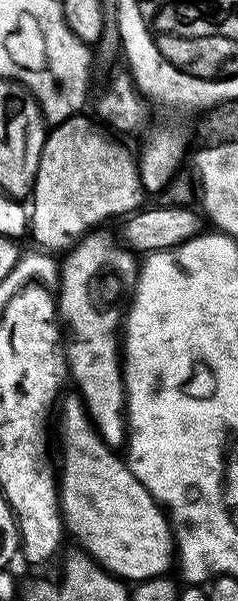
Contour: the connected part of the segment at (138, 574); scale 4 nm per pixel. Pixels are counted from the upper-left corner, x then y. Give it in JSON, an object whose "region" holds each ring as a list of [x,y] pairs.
{"region":[[[62,397],[57,410],[55,428],[57,434],[57,448],[61,450],[63,458],[63,472],[59,476],[60,513],[64,529],[69,533],[77,532],[77,540],[84,551],[106,572],[120,578],[122,581],[140,582],[153,577],[164,577],[169,571],[169,563],[175,560],[175,545],[173,531],[169,519],[153,495],[133,477],[126,461],[107,447],[108,443],[94,428],[90,415],[83,405],[82,399]]]}

